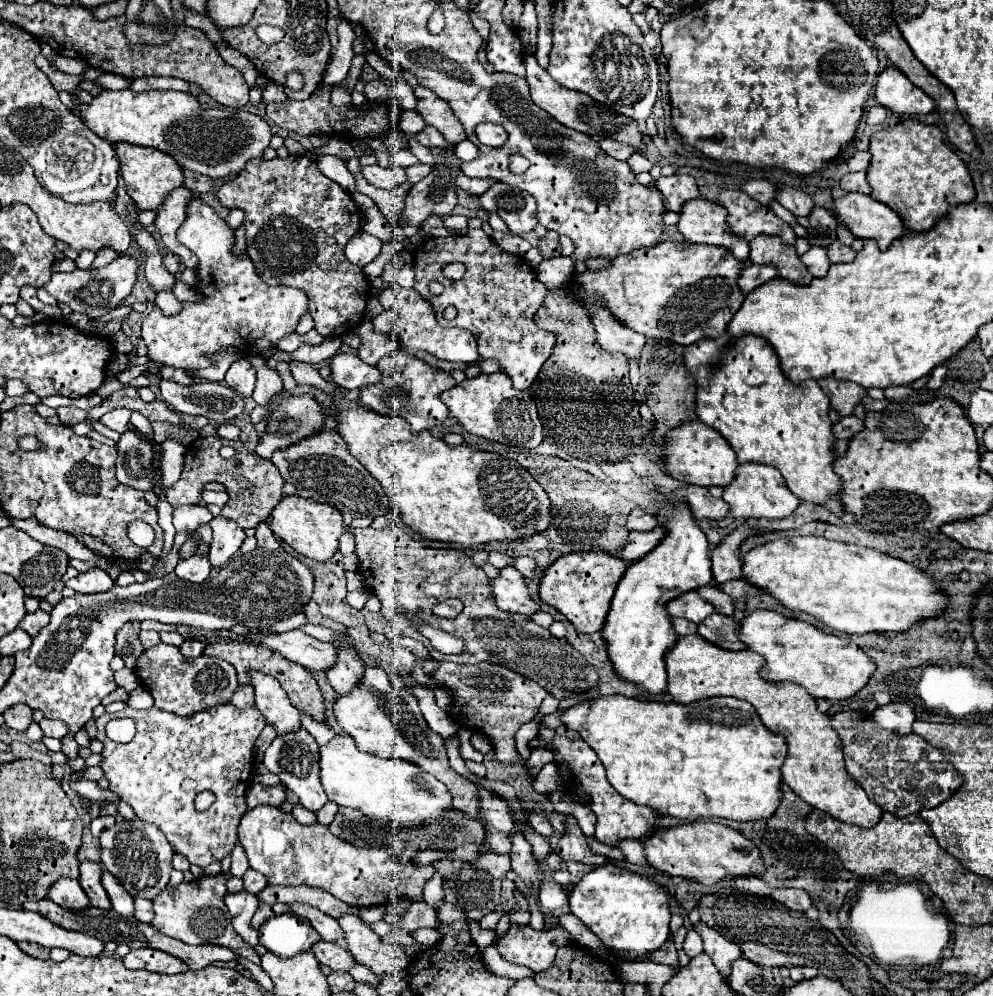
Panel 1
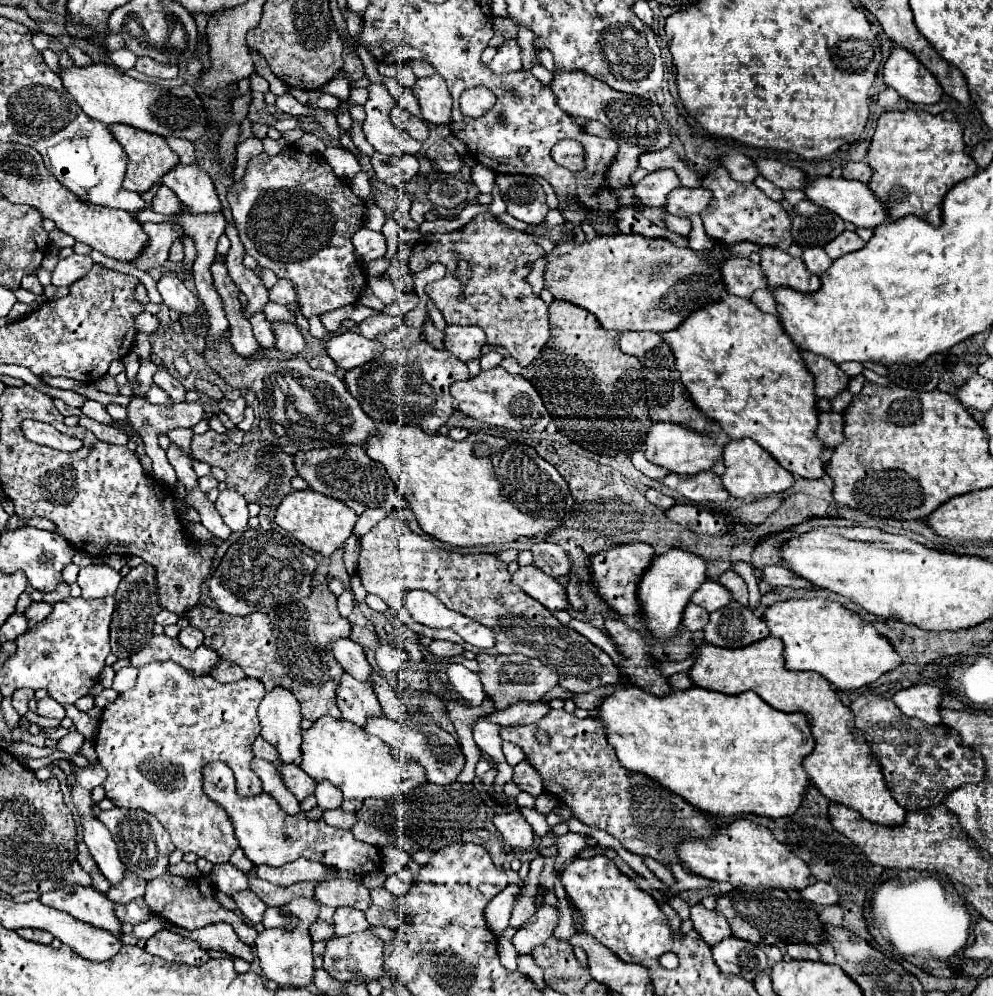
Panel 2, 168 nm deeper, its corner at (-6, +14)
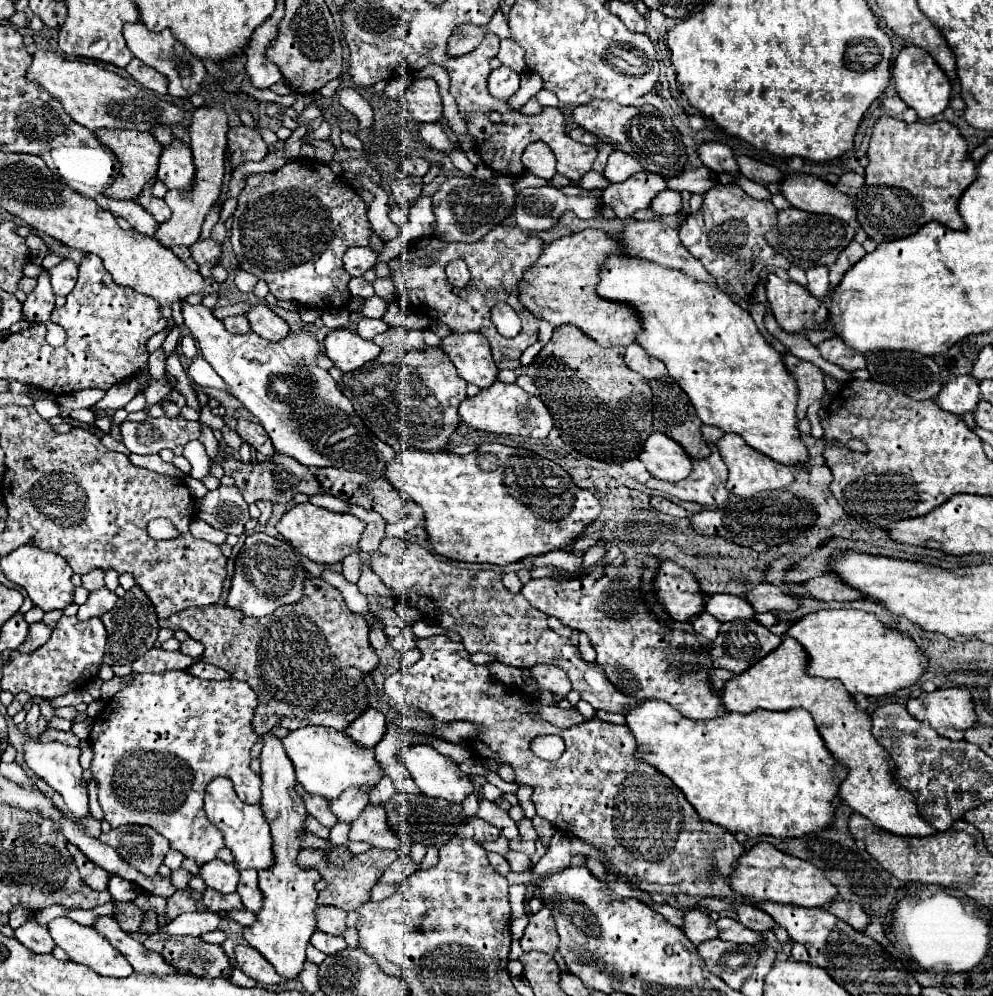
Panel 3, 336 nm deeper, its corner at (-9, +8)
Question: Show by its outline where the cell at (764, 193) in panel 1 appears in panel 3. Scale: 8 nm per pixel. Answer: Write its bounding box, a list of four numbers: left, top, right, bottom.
[698,142,738,174]

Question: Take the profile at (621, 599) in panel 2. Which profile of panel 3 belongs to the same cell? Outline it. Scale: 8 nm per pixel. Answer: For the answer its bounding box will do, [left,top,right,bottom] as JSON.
[654,560,704,622]

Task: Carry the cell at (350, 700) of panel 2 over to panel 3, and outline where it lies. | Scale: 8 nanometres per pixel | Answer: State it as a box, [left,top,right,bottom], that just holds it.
[346,708,386,748]

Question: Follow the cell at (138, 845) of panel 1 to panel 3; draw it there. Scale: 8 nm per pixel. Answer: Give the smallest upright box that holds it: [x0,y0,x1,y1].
[100,826,170,876]

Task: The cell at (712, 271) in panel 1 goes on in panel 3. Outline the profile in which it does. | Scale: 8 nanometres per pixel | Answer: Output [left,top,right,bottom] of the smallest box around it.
[520,230,640,348]

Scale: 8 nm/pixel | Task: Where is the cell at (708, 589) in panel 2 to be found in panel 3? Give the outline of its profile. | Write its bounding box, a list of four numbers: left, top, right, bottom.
[706,594,756,622]

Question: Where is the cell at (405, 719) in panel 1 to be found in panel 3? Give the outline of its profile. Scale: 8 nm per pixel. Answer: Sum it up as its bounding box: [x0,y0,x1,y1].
[406,746,474,804]

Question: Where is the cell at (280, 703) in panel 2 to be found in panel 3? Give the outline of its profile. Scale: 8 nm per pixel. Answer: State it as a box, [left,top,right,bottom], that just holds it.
[242,734,322,980]

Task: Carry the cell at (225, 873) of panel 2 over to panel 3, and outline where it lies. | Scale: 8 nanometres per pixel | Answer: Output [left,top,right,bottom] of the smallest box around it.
[198,860,238,894]

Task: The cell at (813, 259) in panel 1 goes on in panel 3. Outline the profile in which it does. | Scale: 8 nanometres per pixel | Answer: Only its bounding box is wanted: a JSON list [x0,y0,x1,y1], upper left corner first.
[806,266,830,298]

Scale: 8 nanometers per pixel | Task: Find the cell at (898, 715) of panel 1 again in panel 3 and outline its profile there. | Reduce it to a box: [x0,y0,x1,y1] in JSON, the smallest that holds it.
[906,688,976,740]

